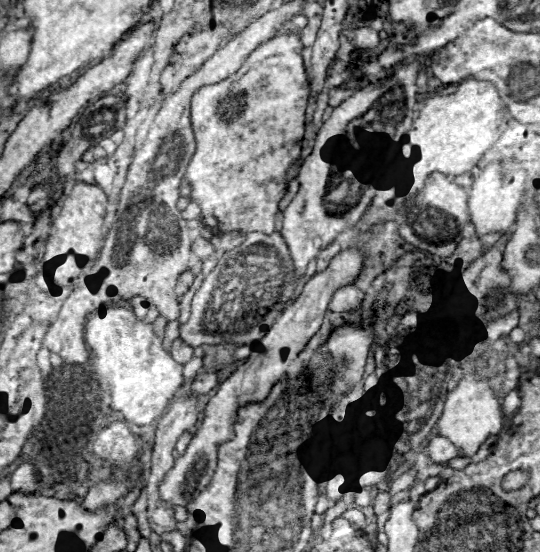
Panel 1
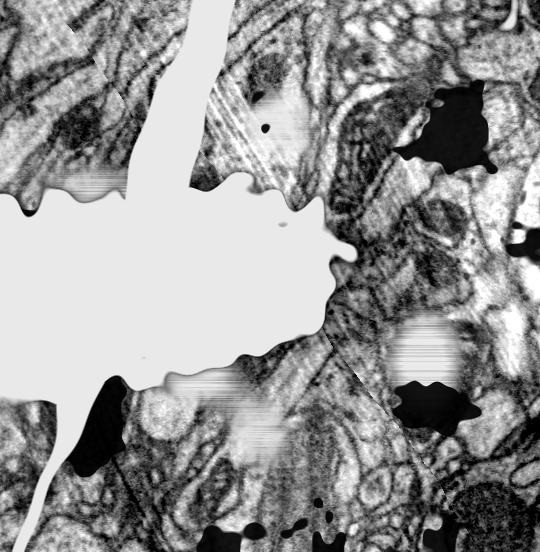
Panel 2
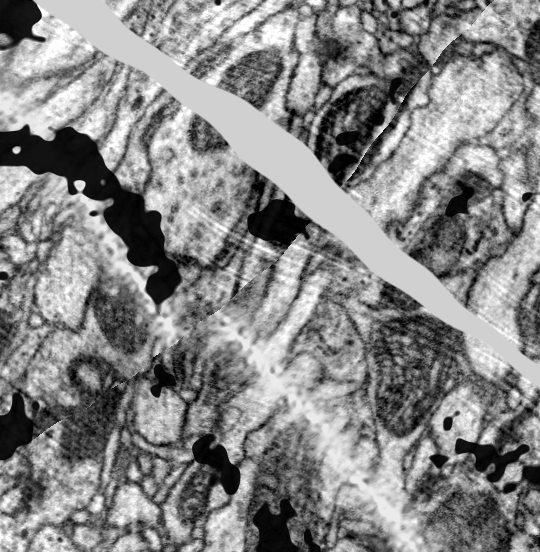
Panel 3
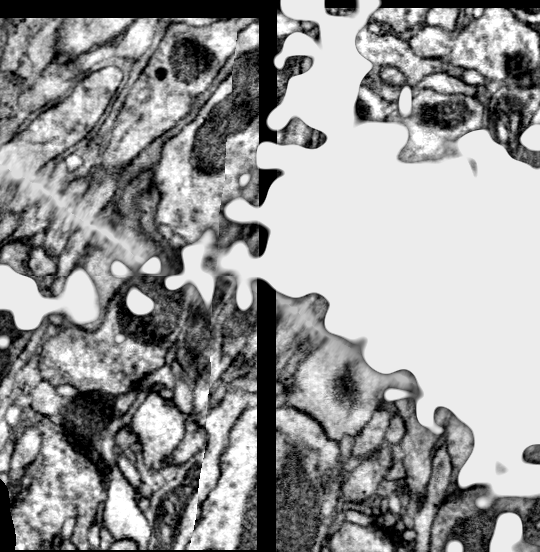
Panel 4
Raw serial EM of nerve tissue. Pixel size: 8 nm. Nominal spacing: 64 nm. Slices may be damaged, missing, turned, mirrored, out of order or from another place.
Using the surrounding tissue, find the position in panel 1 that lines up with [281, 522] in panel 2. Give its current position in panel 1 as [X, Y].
[255, 502]

